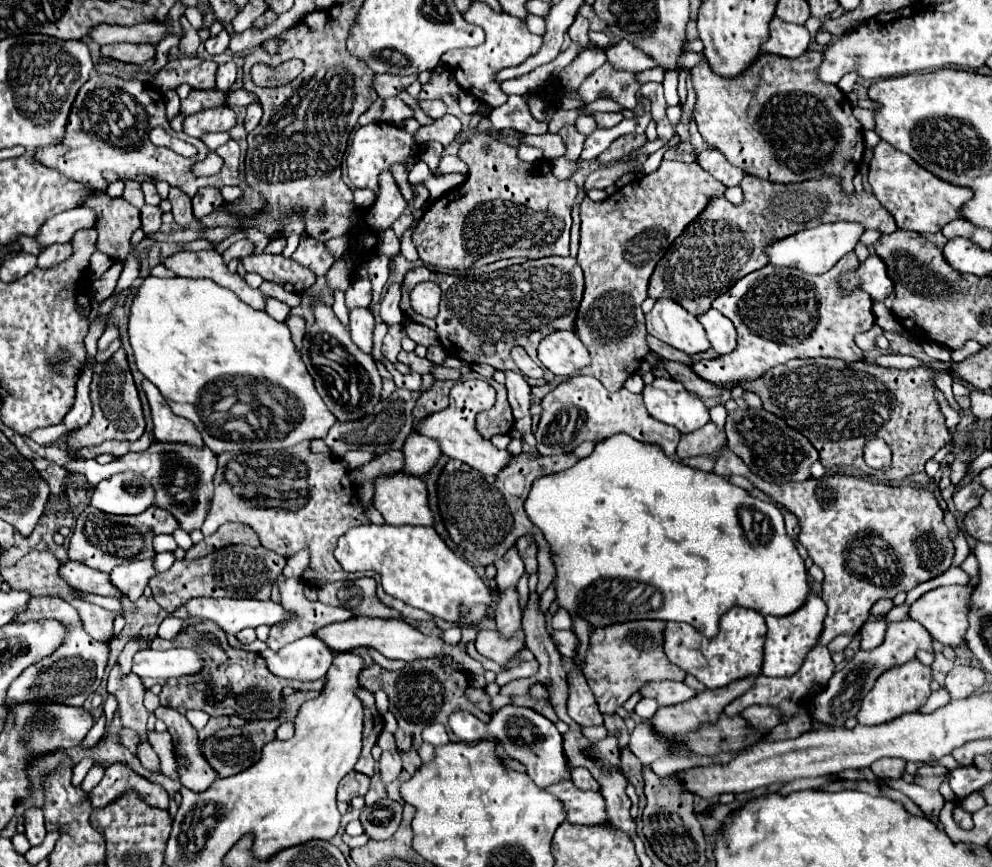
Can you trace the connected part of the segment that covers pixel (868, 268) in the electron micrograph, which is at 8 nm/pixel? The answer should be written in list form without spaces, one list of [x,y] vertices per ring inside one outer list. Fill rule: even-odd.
[[[871,254],[871,256],[861,264],[861,268],[859,268],[855,274],[845,274],[845,276],[841,278],[841,284],[843,284],[847,290],[859,286],[859,282],[861,282],[863,290],[869,292],[869,296],[871,296],[875,302],[879,302],[879,304],[883,304],[885,298],[895,292],[893,280],[891,280],[889,274],[887,274],[885,262],[883,262],[877,254]]]

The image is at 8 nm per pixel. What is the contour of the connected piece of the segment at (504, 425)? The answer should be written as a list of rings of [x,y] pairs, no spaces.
[[[493,380],[493,388],[497,390],[497,402],[493,406],[493,424],[477,424],[477,432],[487,440],[495,434],[509,434],[513,428],[513,414],[507,400],[507,388]]]

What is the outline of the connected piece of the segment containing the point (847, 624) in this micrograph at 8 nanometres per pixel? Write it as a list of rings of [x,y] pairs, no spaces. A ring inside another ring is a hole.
[[[727,452],[725,456],[719,456],[715,462],[715,472],[723,476],[739,474],[749,478],[761,492],[771,496],[773,502],[783,504],[787,510],[791,510],[801,524],[799,542],[807,548],[809,558],[815,566],[819,566],[825,574],[823,580],[823,594],[821,598],[827,604],[827,616],[823,624],[823,632],[819,636],[819,646],[827,646],[833,638],[841,634],[855,636],[861,626],[869,618],[871,606],[879,598],[893,598],[897,592],[905,590],[909,592],[919,582],[931,580],[939,574],[943,574],[953,560],[955,548],[951,540],[947,538],[947,528],[943,524],[943,510],[939,508],[933,494],[921,486],[889,486],[883,482],[869,482],[869,480],[857,480],[843,474],[829,474],[819,480],[809,478],[805,482],[789,482],[789,484],[769,484],[767,480],[761,480],[761,476],[749,472],[749,468],[743,464],[739,456],[733,452]],[[877,536],[887,544],[887,548],[893,554],[877,554]]]

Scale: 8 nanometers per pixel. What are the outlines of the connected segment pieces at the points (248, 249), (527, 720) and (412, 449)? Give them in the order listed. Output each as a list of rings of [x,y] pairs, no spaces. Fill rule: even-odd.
[[[237,240],[223,252],[223,260],[229,264],[231,260],[243,260],[253,252],[253,246],[249,240]]]
[[[503,706],[501,710],[491,714],[489,722],[481,722],[468,711],[458,711],[449,716],[449,727],[453,730],[453,734],[461,740],[461,742],[479,742],[479,740],[495,740],[505,756],[519,760],[525,768],[529,778],[539,786],[539,788],[547,788],[551,784],[557,784],[561,780],[571,780],[571,772],[573,768],[569,766],[569,760],[565,756],[563,746],[563,736],[559,734],[559,730],[555,728],[555,724],[551,720],[547,720],[545,716],[541,716],[539,712],[535,712],[533,708],[521,708],[521,706]]]
[[[417,432],[409,434],[409,440],[405,440],[405,448],[401,448],[401,452],[405,460],[405,472],[415,476],[423,476],[441,454],[439,444],[433,438],[421,436]]]

